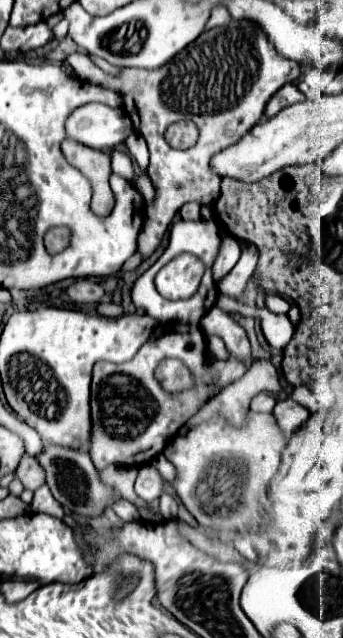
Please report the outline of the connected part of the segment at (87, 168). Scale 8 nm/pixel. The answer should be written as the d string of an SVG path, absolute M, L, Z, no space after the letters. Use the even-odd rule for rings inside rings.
M70 138L62 142L62 154L74 168L78 168L90 180L94 190L92 210L100 216L106 216L112 210L112 202L114 202L108 182L112 176L110 154L88 148L80 142L72 142Z

